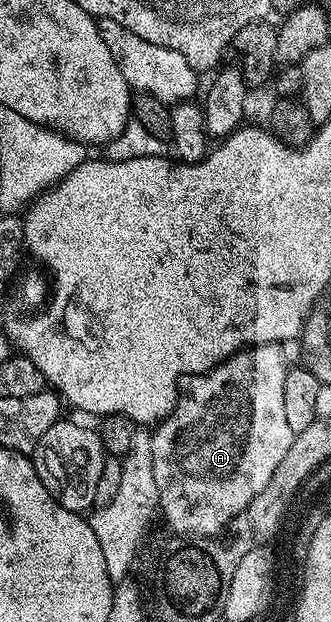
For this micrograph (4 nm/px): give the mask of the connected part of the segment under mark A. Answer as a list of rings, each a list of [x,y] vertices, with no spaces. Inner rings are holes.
[[[259,343],[257,347],[246,347],[242,351],[236,351],[228,359],[222,360],[216,367],[202,372],[200,375],[187,376],[179,384],[176,392],[176,403],[172,406],[172,411],[167,417],[155,424],[152,436],[152,456],[154,457],[154,485],[158,489],[159,514],[164,514],[164,519],[168,522],[168,527],[172,531],[177,531],[180,537],[216,537],[220,530],[227,528],[237,515],[244,512],[246,505],[262,493],[274,475],[274,469],[278,469],[278,461],[286,457],[286,449],[290,449],[294,433],[290,429],[290,424],[286,422],[286,413],[282,410],[282,381],[286,379],[290,363],[284,360],[285,348],[279,343]]]

